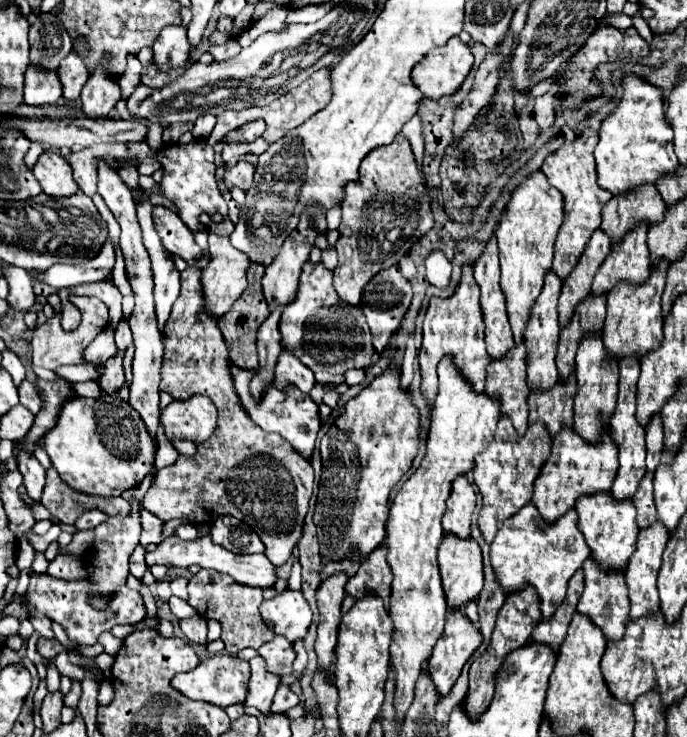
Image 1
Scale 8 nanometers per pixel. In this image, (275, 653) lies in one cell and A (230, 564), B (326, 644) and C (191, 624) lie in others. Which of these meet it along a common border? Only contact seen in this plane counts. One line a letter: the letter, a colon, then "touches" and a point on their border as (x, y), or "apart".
A: apart
B: apart
C: apart

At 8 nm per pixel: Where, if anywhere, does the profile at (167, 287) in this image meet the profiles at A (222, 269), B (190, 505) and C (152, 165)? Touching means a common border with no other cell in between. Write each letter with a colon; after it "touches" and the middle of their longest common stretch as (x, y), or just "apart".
A: apart
B: touches (175, 301)
C: apart

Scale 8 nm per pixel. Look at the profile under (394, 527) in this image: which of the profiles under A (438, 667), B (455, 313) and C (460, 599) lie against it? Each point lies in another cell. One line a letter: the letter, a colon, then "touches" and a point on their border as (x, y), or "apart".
A: touches (438, 639)
B: touches (457, 371)
C: touches (439, 573)

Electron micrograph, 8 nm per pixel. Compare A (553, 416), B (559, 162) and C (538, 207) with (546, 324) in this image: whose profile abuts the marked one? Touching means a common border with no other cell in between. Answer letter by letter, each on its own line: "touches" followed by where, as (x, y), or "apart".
A: touches (544, 389)
B: touches (557, 275)
C: touches (533, 304)

